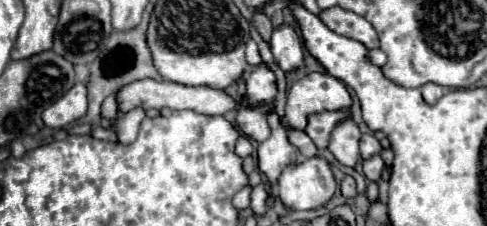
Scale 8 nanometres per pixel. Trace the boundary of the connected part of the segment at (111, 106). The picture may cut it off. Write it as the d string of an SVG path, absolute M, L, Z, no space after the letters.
M110 95L110 97L102 103L102 117L114 119L116 115L118 115L118 101L116 101L116 95Z

